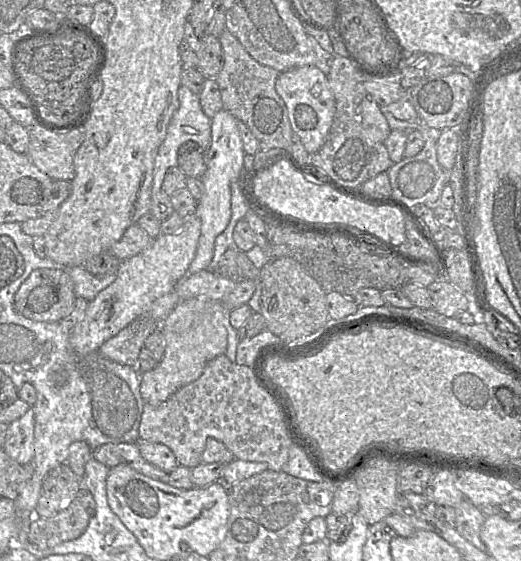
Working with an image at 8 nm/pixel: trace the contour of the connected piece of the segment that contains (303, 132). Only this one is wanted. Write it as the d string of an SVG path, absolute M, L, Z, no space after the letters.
M315 65L280 72L275 89L284 101L293 132L308 153L317 152L325 143L335 114L335 99L327 76Z

